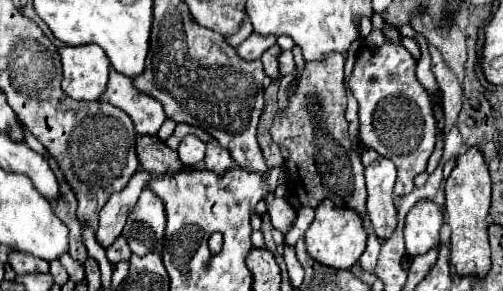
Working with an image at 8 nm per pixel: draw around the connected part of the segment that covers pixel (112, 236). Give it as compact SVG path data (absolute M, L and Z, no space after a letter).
M139 169L123 191L113 193L109 197L107 205L101 209L99 229L97 229L97 241L101 247L109 247L121 235L123 225L127 221L127 213L131 213L135 201L139 199L139 193L147 187L149 179L151 175L145 169Z

